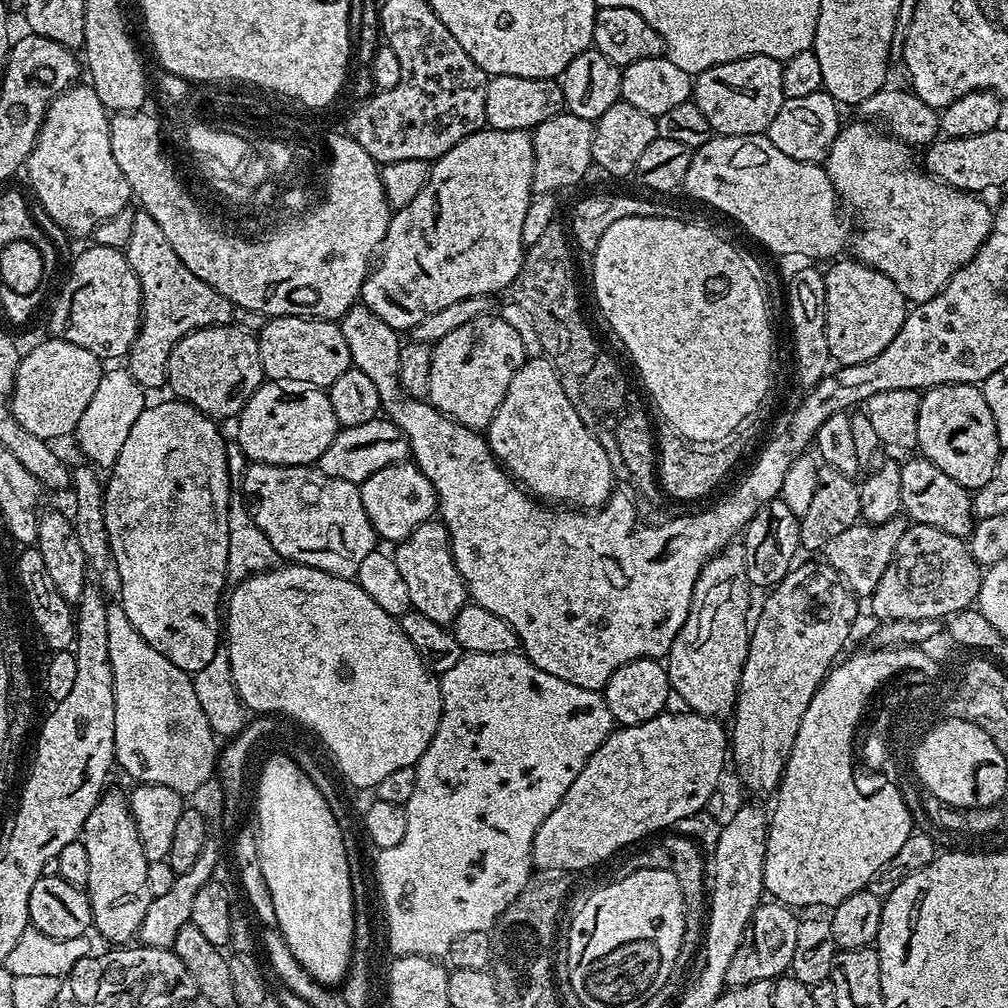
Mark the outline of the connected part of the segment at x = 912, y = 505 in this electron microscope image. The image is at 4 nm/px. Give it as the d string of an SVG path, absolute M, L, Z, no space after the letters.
M923 458L903 461L900 464L900 472L901 509L903 515L912 524L934 526L938 530L946 530L946 534L954 534L961 538L972 535L974 513L969 489L954 482L954 478L950 478L950 474L942 474L942 470L938 470L938 466L934 466L934 462Z

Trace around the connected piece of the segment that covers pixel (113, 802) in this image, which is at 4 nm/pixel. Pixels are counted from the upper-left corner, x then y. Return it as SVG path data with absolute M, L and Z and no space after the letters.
M105 791L100 801L86 818L82 839L90 858L90 878L86 885L88 900L92 903L92 923L112 946L124 946L137 939L142 918L152 901L146 886L148 859L138 834L138 826L128 809L125 793Z

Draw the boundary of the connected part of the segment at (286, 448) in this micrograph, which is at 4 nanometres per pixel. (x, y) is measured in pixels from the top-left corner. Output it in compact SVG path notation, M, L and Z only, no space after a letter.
M265 379L260 388L254 390L235 424L241 450L249 456L249 461L257 464L315 465L341 429L327 391L293 380Z

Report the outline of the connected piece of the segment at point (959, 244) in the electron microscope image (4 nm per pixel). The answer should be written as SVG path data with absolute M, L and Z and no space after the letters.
M859 122L860 124L845 123L841 127L839 134L834 138L834 142L828 151L826 167L828 169L828 177L834 186L839 203L860 223L860 233L855 233L854 244L856 240L855 259L860 260L863 264L869 264L874 270L878 270L882 274L886 274L886 278L890 278L890 282L894 282L894 286L898 286L898 290L902 290L905 297L910 298L913 305L926 302L930 298L934 298L946 286L946 282L956 273L959 268L966 266L970 262L970 258L974 258L974 254L982 247L988 235L992 232L993 209L987 208L983 204L979 195L971 192L961 192L959 188L951 188L949 184L944 184L941 180L937 180L934 176L929 176L927 171L918 163L912 155L913 149L897 140L895 136L889 136L887 131L881 130L875 123Z

